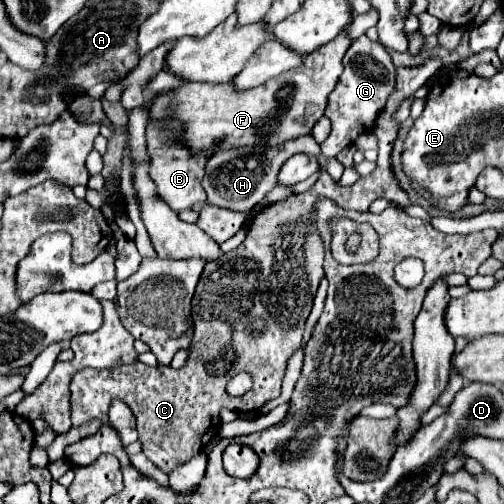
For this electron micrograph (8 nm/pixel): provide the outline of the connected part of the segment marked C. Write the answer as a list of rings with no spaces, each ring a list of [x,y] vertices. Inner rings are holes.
[[[428,60],[418,68],[396,70],[396,88],[388,98],[388,106],[380,112],[373,130],[378,139],[378,168],[372,174],[362,176],[356,184],[344,188],[322,170],[320,180],[308,192],[294,194],[292,198],[262,210],[252,220],[246,240],[236,250],[206,264],[192,298],[194,332],[188,360],[180,370],[170,366],[150,368],[142,362],[106,370],[84,368],[76,372],[70,382],[72,424],[78,426],[92,418],[104,418],[106,424],[112,398],[122,398],[136,416],[144,454],[168,474],[212,442],[220,426],[218,410],[222,406],[228,406],[234,412],[252,412],[262,408],[268,400],[278,398],[286,362],[290,354],[302,346],[304,322],[312,310],[316,288],[324,276],[322,240],[316,232],[316,224],[312,222],[314,202],[320,194],[324,194],[338,206],[358,212],[368,212],[368,206],[376,198],[406,198],[406,204],[410,204],[408,194],[400,190],[390,168],[390,152],[400,130],[400,124],[392,120],[392,114],[400,102],[424,86],[440,66],[440,60]],[[240,370],[248,370],[254,376],[254,388],[240,398],[230,398],[224,388]]]

